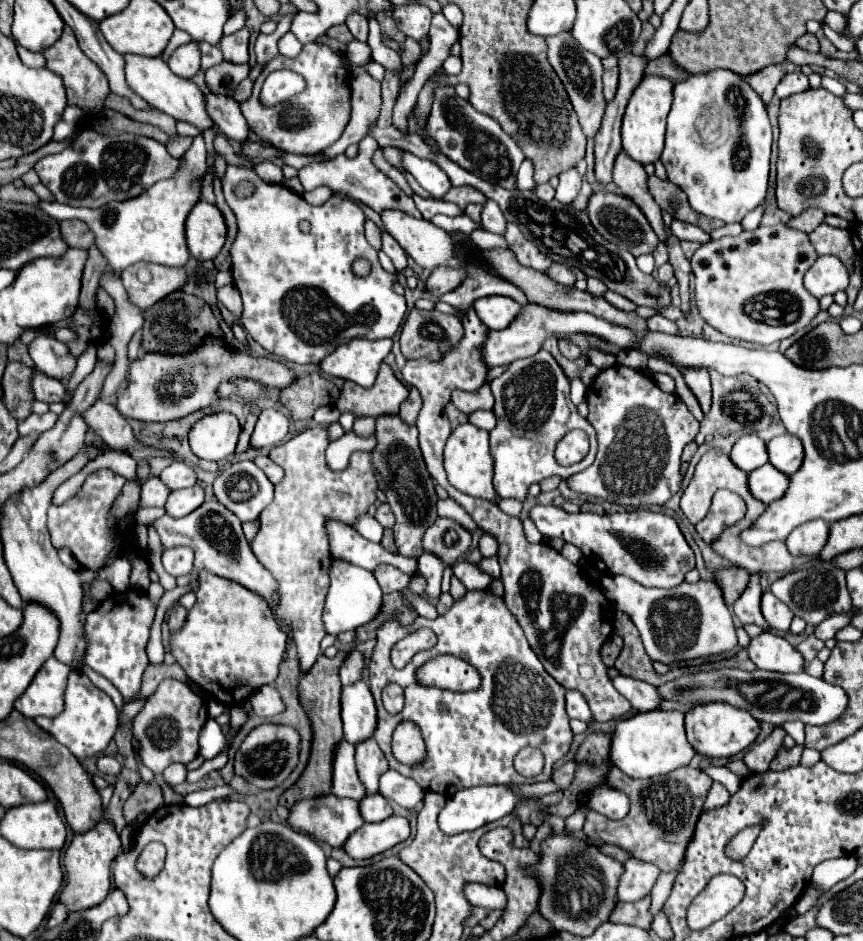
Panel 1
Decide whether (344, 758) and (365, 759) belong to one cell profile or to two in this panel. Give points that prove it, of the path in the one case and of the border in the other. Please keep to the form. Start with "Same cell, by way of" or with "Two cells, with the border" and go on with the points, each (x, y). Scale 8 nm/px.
Two cells, with the border (355, 745), (355, 763), (357, 766), (357, 771), (360, 780), (364, 783), (367, 795)

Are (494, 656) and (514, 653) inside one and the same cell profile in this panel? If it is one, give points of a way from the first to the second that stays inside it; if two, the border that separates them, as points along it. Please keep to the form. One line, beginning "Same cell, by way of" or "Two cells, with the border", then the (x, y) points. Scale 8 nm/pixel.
Same cell, by way of (504, 653)

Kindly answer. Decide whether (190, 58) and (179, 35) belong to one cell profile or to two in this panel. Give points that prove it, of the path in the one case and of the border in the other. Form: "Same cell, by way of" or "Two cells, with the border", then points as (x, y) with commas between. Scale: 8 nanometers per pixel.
Two cells, with the border (168, 63), (168, 58), (172, 56), (172, 52), (174, 52), (174, 50), (176, 50), (178, 46), (182, 46), (182, 44), (187, 44), (188, 40)

